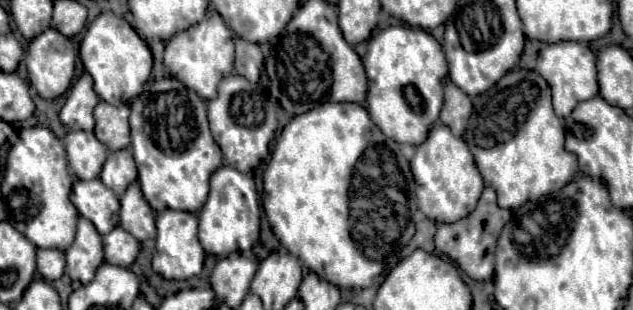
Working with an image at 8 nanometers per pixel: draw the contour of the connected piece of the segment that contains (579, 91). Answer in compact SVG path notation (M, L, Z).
M560 41L552 45L544 45L538 53L536 71L546 79L552 89L552 103L558 117L568 117L576 103L584 99L592 99L598 93L596 83L596 55L590 51L586 43Z

